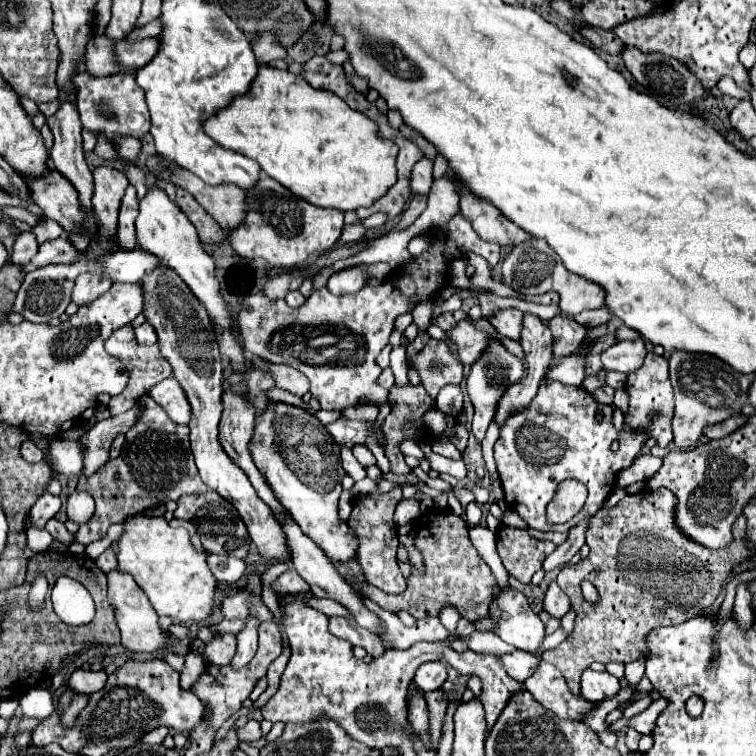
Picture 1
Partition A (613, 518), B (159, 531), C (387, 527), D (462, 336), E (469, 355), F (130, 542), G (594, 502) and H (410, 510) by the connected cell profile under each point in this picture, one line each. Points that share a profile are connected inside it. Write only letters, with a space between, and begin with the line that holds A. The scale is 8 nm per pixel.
A
B F
C
D E
G
H

